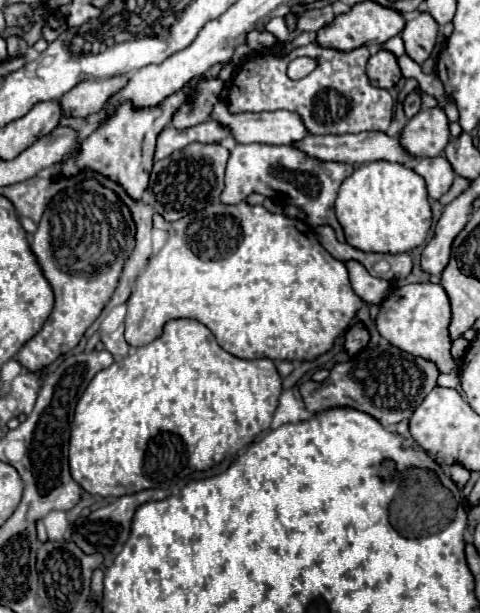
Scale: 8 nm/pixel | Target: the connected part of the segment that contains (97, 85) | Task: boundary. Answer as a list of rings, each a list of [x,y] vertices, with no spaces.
[[[115,76],[109,80],[81,80],[77,88],[71,88],[61,96],[61,116],[65,118],[85,118],[99,112],[107,98],[119,92],[127,84],[127,76]]]

